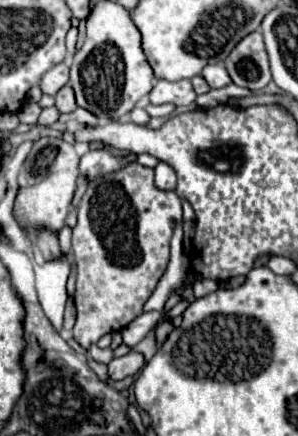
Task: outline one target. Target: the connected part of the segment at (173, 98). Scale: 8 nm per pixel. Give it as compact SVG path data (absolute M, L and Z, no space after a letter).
M159 79L149 93L149 101L153 105L163 105L163 103L191 105L195 99L197 99L197 95L195 95L189 79L181 79L181 81L175 81L175 83Z

